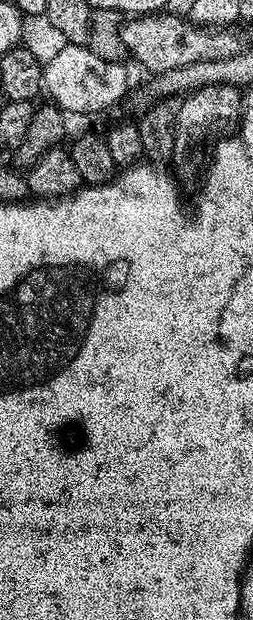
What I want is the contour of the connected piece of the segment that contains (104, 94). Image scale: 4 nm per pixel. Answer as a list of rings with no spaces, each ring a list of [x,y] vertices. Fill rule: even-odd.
[[[72,43],[61,49],[44,67],[44,90],[55,105],[69,115],[94,114],[118,103],[128,90],[128,72],[119,62],[104,61],[91,52],[87,45]],[[72,113],[72,114],[71,114]]]

